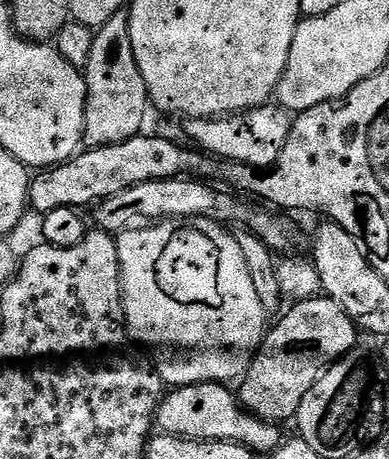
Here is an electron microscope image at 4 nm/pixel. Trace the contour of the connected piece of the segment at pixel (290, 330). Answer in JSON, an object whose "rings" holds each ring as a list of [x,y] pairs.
{"rings":[[[326,297],[301,299],[288,307],[291,308],[287,316],[264,334],[262,345],[237,387],[239,402],[252,415],[280,425],[286,424],[286,419],[294,420],[298,416],[305,393],[309,393],[320,374],[357,347],[355,322],[337,300]]]}

